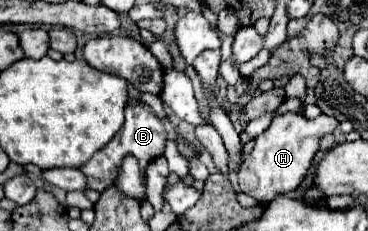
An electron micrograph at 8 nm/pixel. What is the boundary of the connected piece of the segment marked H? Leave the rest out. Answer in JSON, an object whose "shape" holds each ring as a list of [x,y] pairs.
{"shape":[[[284,113],[274,117],[272,125],[254,139],[252,153],[238,167],[238,185],[240,191],[254,197],[260,205],[268,205],[276,195],[296,191],[304,181],[314,155],[318,153],[320,137],[332,133],[338,127],[338,119],[320,115],[310,121],[300,113]]]}

